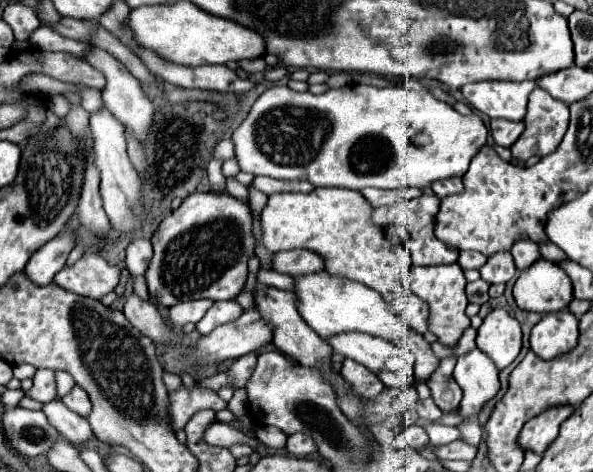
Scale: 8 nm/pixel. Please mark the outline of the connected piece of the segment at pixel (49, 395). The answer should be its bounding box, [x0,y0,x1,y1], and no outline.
[24,369,56,403]

